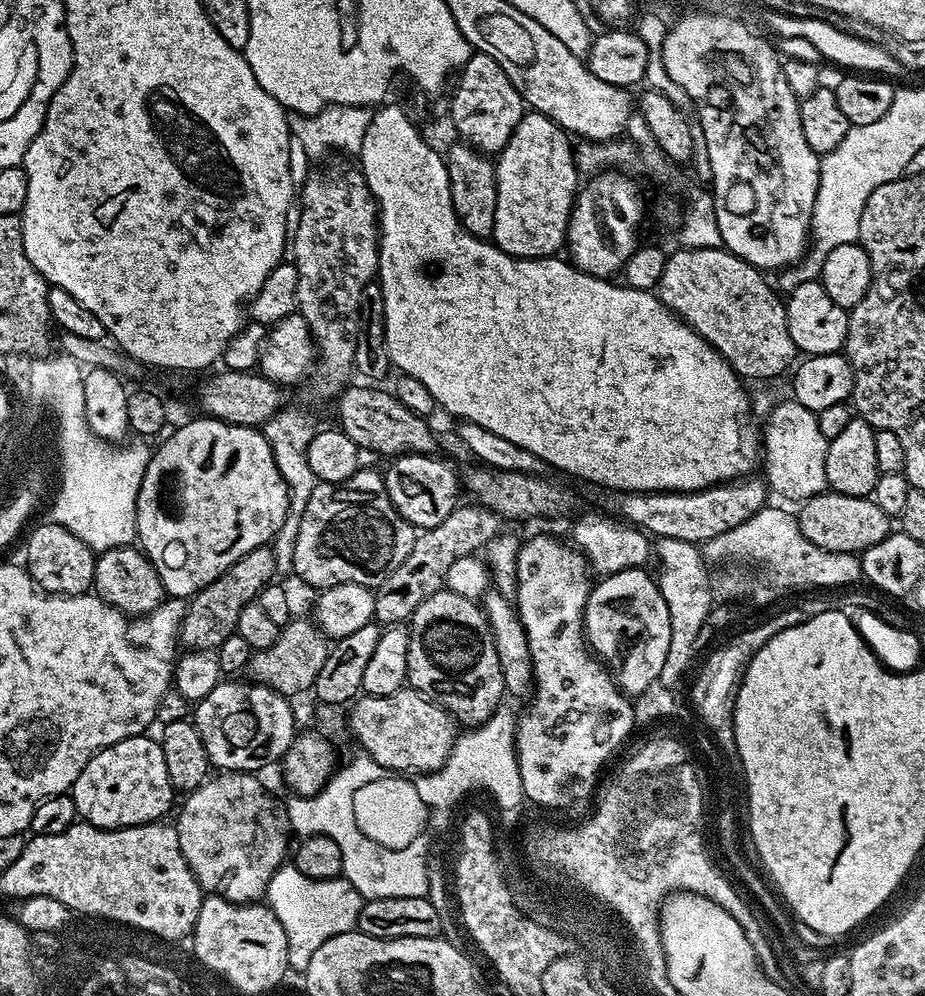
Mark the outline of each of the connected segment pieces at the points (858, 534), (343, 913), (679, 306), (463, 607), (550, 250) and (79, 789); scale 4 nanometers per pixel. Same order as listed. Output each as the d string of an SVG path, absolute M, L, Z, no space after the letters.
M827 490L818 493L816 497L805 500L799 505L798 510L800 510L798 519L802 534L815 546L820 546L826 551L855 554L865 552L870 546L878 546L878 542L882 542L882 538L886 538L894 528L893 521L882 510L878 510L876 503L867 496L851 496Z
M295 863L281 864L268 883L266 903L286 932L289 969L293 973L303 974L306 966L310 966L310 958L314 958L314 950L318 950L322 942L330 942L330 938L338 934L353 931L364 901L365 897L349 880L306 878L306 874L302 874Z
M723 246L681 247L679 251L669 255L666 270L662 270L660 301L689 324L745 381L772 380L787 373L798 353L790 338L785 301L775 291L768 292L765 273Z
M441 590L430 594L426 602L422 602L410 617L408 634L408 678L407 687L420 692L426 699L439 704L455 719L457 725L487 725L488 719L496 713L505 699L506 689L502 678L502 666L498 658L498 650L492 641L492 631L488 619L484 617L483 607L470 598L462 598L462 594L454 594Z
M525 111L514 134L506 146L495 157L496 205L492 222L491 241L506 254L532 260L535 256L556 256L565 247L568 235L568 215L572 213L572 202L578 191L578 169L574 155L574 144L569 133L540 112Z
M151 735L131 736L109 748L96 752L78 774L70 795L76 815L81 821L101 830L133 828L135 824L151 824L165 819L172 808L174 789L166 774L159 739Z

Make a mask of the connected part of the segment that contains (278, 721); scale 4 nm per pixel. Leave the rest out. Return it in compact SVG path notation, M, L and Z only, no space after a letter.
M240 678L225 679L217 688L210 690L206 698L202 698L195 705L194 723L202 740L202 746L208 755L208 763L213 769L226 772L259 773L261 771L259 768L266 767L272 759L276 759L276 762L281 761L298 735L296 716L288 705L291 704L289 697L281 696L279 692L275 692L273 688L268 688L264 684L247 683L243 684Z

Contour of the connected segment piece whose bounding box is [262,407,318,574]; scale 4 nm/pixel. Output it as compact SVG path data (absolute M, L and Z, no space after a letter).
M283 408L273 412L272 417L262 425L262 431L274 454L274 462L288 487L288 517L286 522L282 522L275 540L270 544L272 553L276 555L277 573L288 574L292 572L292 555L294 542L298 538L300 519L306 510L306 502L310 500L310 494L314 494L318 483L314 470L310 470L308 461L308 447L316 436L318 425L315 418L304 408Z

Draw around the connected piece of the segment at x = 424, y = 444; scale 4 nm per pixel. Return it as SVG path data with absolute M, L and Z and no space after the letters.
M348 386L339 393L336 404L336 416L340 431L348 435L348 437L356 443L365 453L377 452L380 456L388 456L387 458L395 458L410 452L418 452L428 454L433 451L432 448L432 428L428 425L429 421L425 417L414 414L410 410L406 410L406 406L402 406L402 402L398 402L398 398L391 391L383 392L380 386L368 386L372 388L352 388Z

